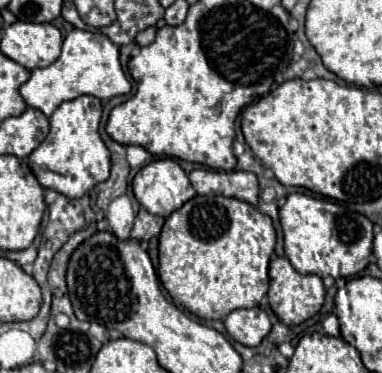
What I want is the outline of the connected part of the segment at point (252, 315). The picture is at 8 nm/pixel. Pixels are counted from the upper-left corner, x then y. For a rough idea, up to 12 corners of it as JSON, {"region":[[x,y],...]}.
{"region":[[260,307],[236,309],[226,317],[228,335],[258,347],[272,329]]}

